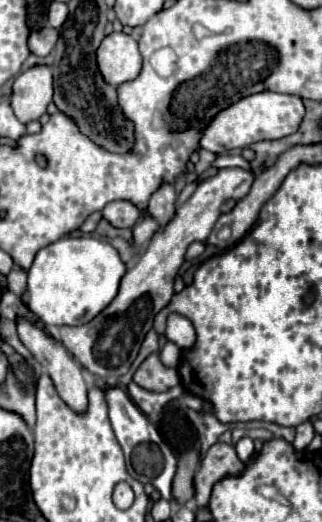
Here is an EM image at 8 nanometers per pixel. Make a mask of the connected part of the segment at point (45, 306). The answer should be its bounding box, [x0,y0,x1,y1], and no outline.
[27,238,127,326]

